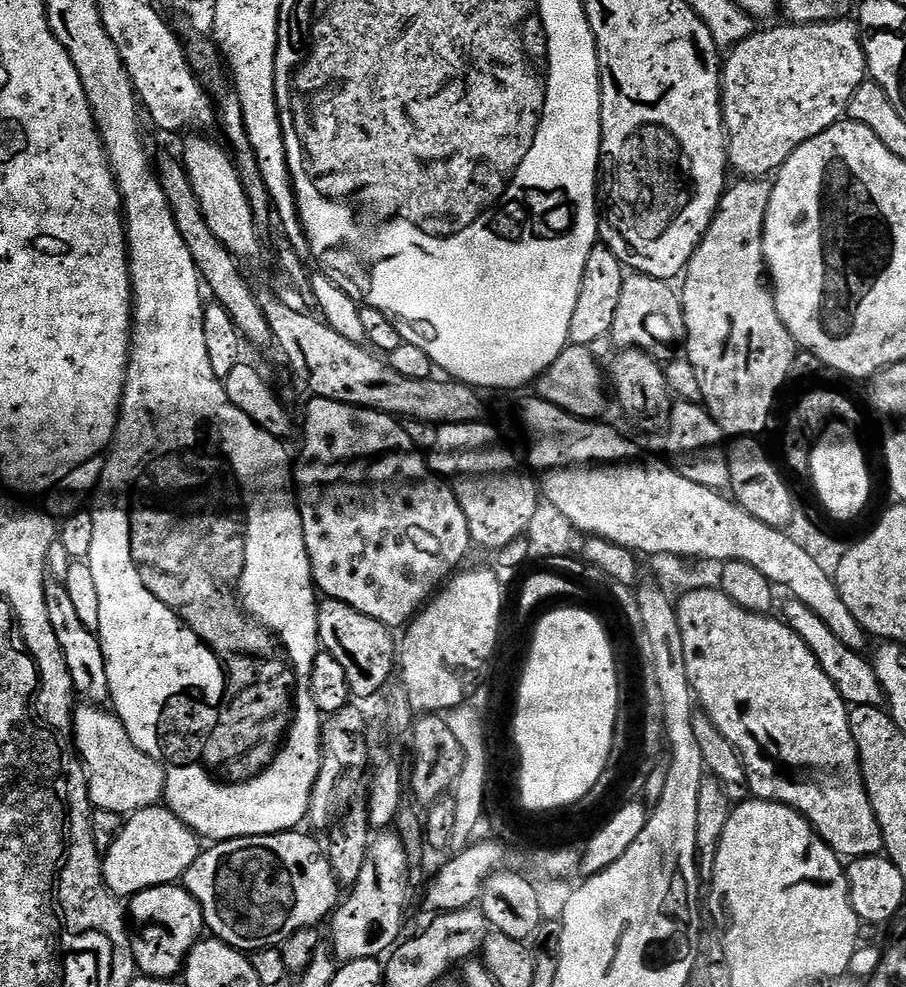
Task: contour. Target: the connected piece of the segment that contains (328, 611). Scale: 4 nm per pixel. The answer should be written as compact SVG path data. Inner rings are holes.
M324 598L318 604L318 634L321 649L334 654L334 659L341 664L353 697L368 700L375 692L383 693L389 687L388 679L392 672L394 676L398 664L398 644L392 641L393 629L346 606L346 602Z

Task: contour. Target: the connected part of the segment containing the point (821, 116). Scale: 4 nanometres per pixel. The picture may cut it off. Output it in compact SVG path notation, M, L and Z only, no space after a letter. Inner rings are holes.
M849 18L846 20L835 20L834 22L822 22L821 24L789 24L787 22L781 23L781 28L768 28L763 30L757 30L753 32L750 38L746 38L742 42L738 42L732 49L727 53L726 59L722 64L722 71L720 73L720 104L724 108L724 131L728 138L728 162L733 169L736 168L740 171L739 175L744 178L768 178L773 174L779 172L780 167L786 162L786 158L790 158L790 154L794 150L798 150L798 146L802 146L802 142L810 142L810 138L814 138L818 134L822 134L830 126L840 123L841 120L845 119L848 103L850 98L854 98L854 90L858 90L858 86L862 86L868 76L868 63L866 62L866 54L864 53L864 42L860 34L860 30L855 19Z

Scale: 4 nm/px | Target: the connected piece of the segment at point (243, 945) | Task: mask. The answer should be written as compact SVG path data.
M304 830L243 836L213 843L205 847L194 866L184 872L182 887L196 899L198 906L202 906L205 929L215 939L245 954L261 952L263 948L279 948L290 934L323 925L342 900L342 886L322 851L322 844L320 848L319 842L307 836Z

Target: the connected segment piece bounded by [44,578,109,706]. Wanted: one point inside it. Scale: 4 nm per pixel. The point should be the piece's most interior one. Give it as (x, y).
(81, 648)

